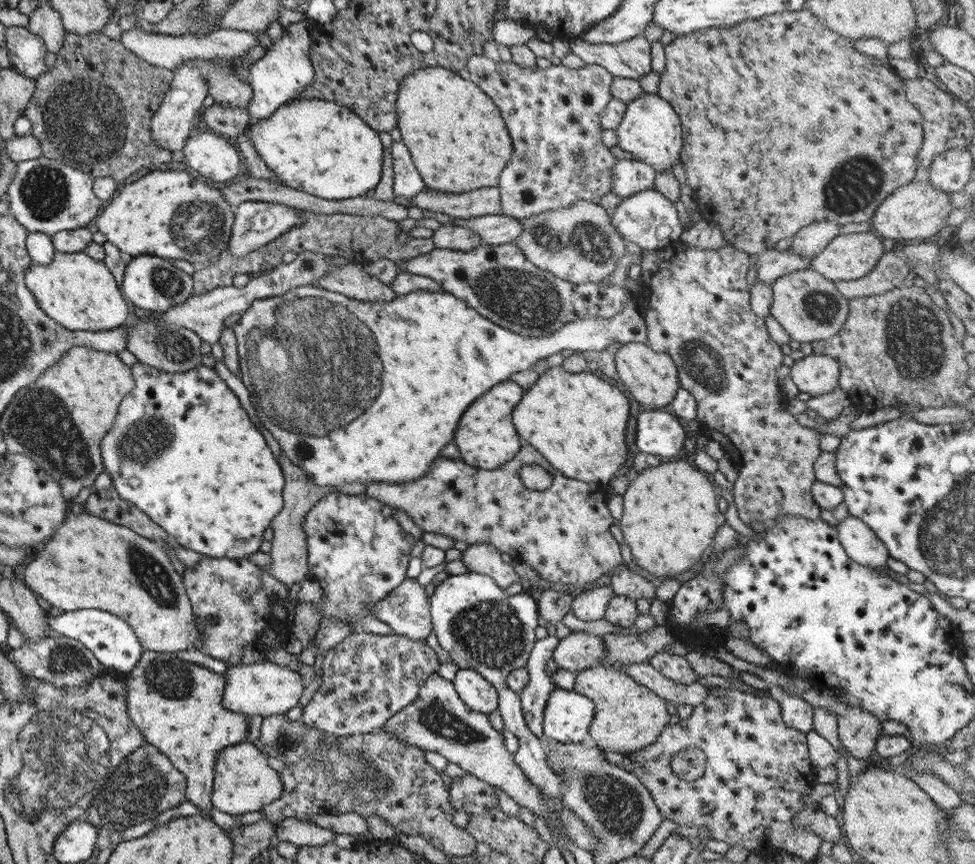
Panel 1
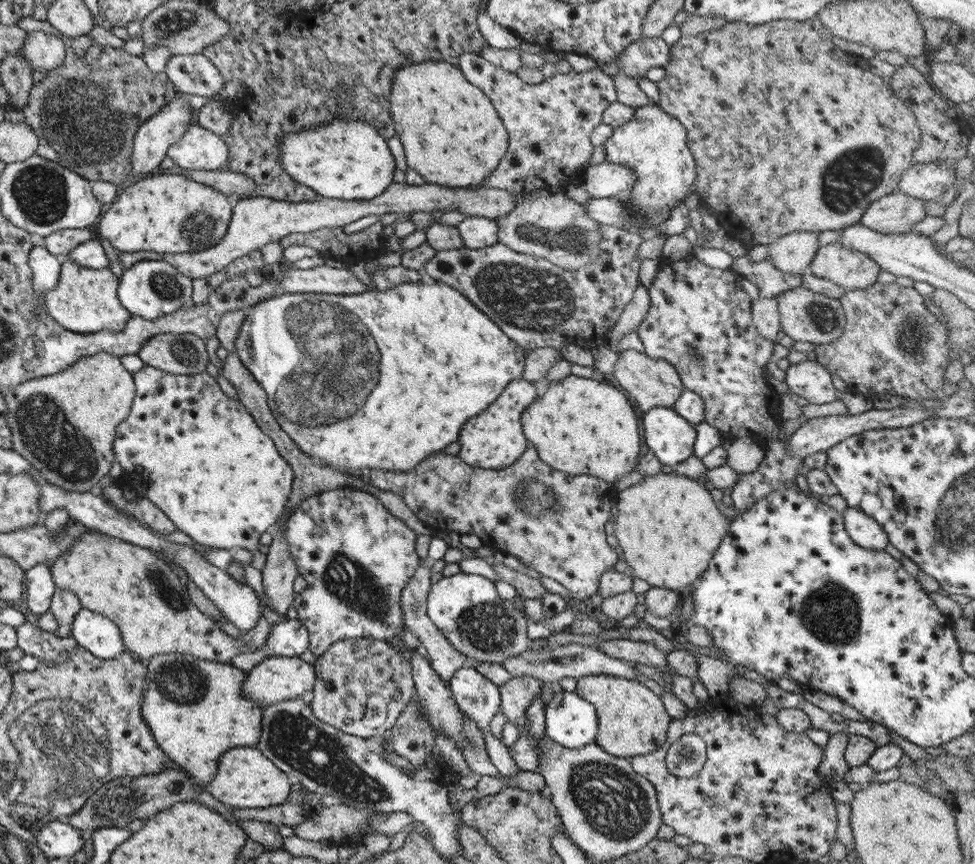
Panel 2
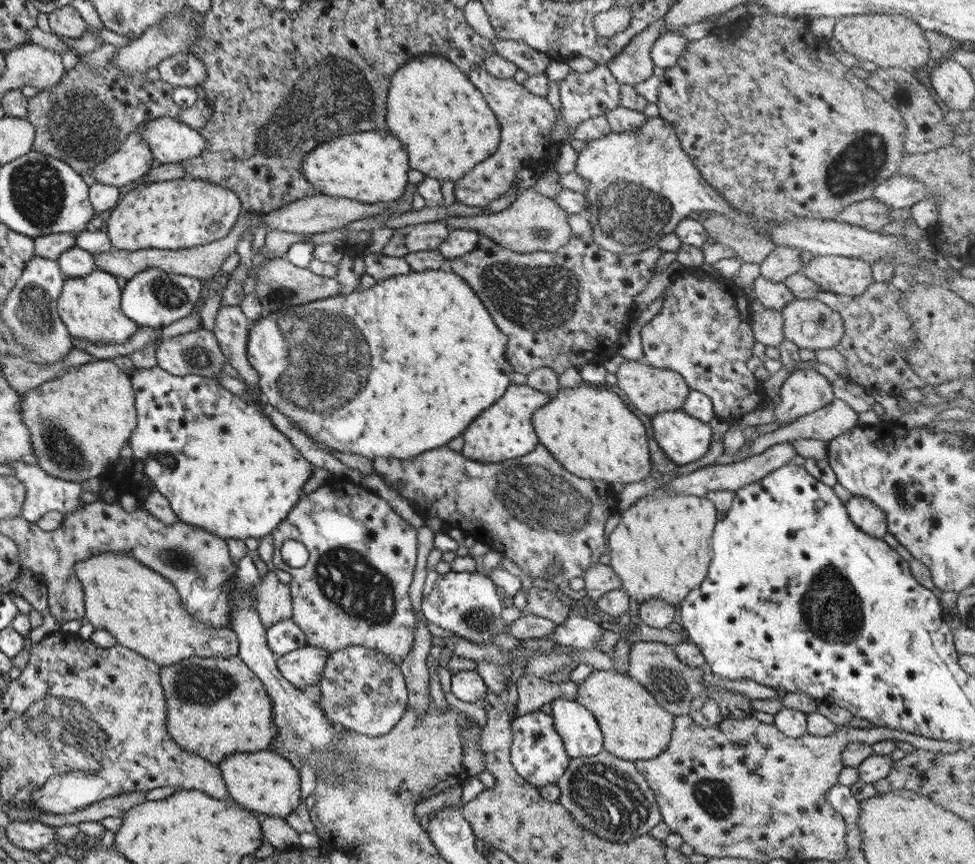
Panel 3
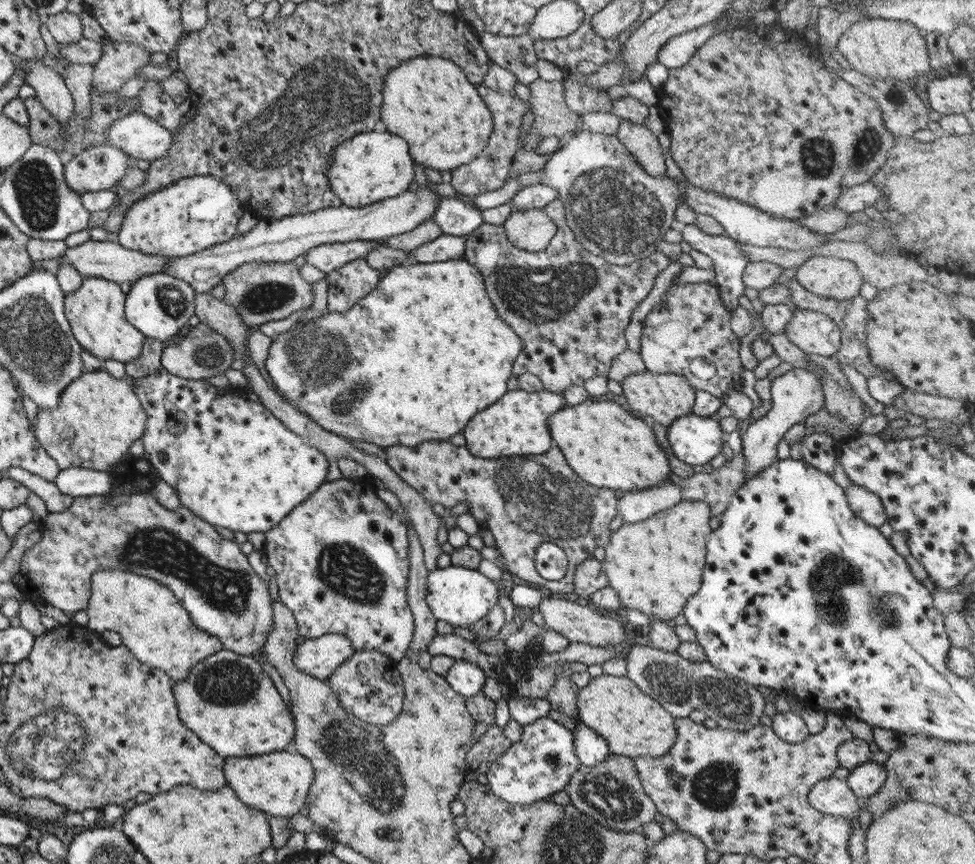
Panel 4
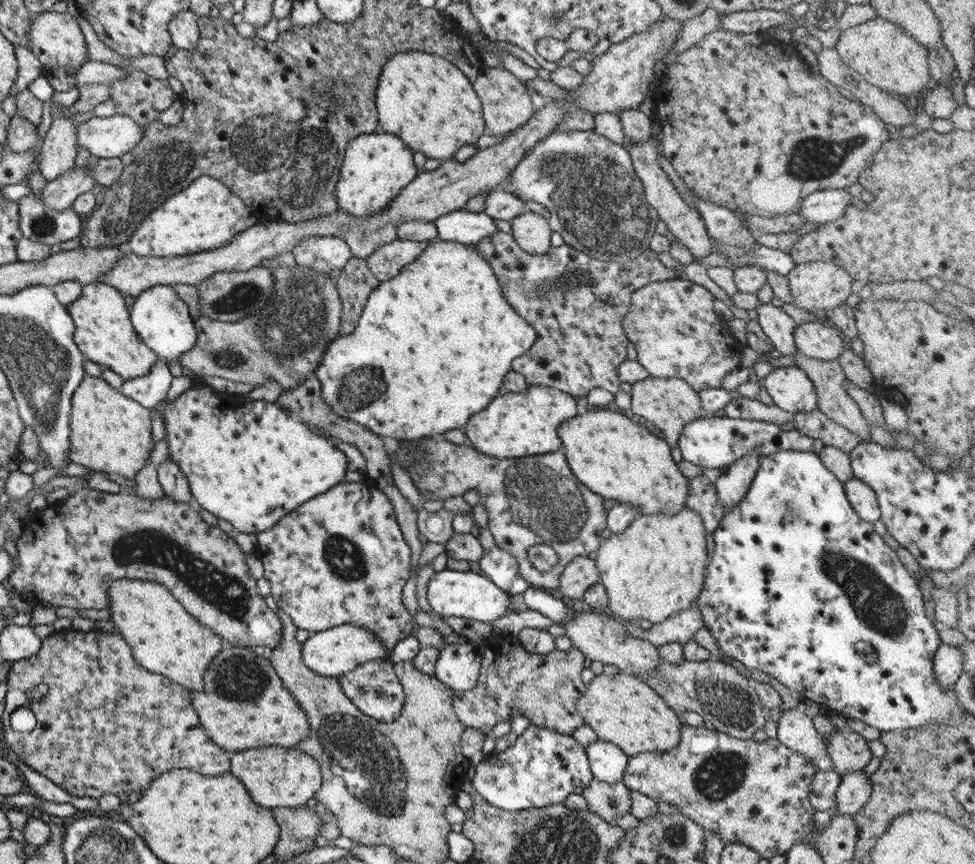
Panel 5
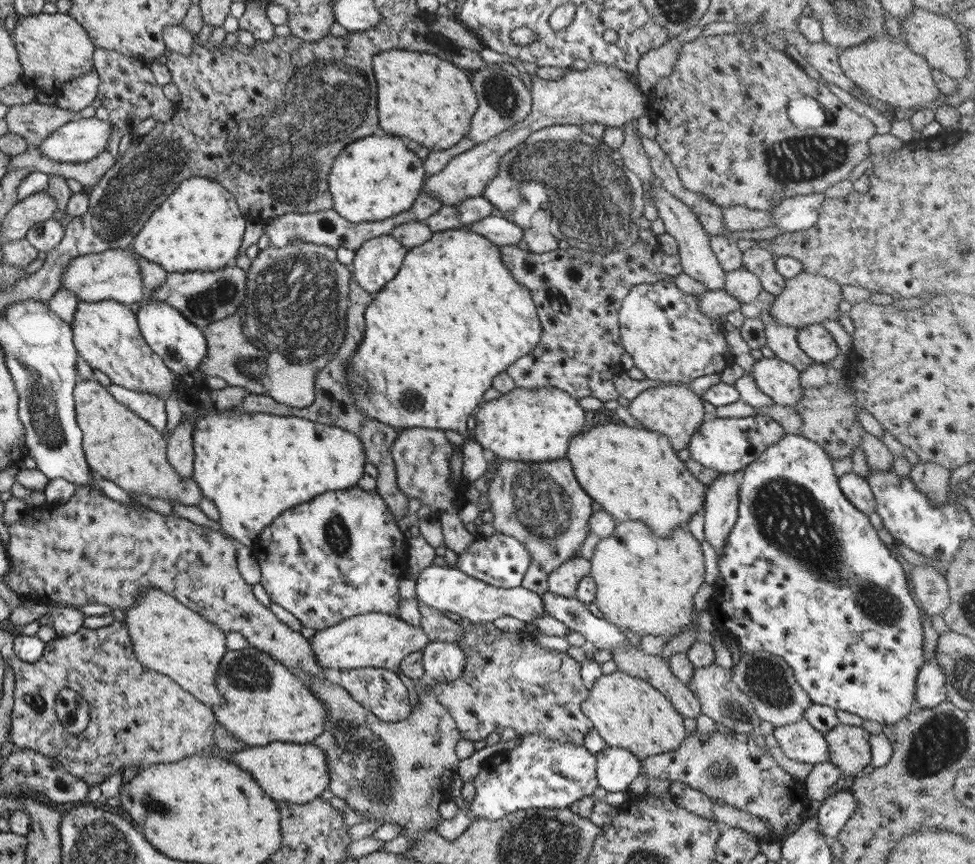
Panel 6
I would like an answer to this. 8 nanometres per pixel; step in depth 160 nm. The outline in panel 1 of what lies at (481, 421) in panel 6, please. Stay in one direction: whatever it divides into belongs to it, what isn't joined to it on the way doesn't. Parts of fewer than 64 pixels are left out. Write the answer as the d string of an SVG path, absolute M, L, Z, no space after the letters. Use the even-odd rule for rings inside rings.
M507 380L496 384L491 390L487 390L487 394L467 406L453 434L453 442L459 448L463 462L483 470L493 470L515 456L515 452L519 450L519 438L511 424L511 408L517 404L523 392L516 383Z

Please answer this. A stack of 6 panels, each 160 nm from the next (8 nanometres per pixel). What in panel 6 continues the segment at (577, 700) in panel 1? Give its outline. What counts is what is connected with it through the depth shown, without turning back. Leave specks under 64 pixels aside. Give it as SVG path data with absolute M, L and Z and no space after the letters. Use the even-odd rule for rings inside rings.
M604 747L594 756L597 784L607 792L625 791L640 771L640 760L624 748Z

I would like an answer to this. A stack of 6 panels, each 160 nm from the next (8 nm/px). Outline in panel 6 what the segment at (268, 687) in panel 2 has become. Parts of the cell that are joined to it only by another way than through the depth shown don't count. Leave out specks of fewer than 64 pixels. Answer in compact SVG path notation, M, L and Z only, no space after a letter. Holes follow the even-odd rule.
M369 612L363 615L347 618L338 624L316 631L310 639L316 662L327 670L351 670L358 668L375 667L387 669L396 673L400 660L415 651L421 651L430 640L420 627L409 626L401 618L390 615Z

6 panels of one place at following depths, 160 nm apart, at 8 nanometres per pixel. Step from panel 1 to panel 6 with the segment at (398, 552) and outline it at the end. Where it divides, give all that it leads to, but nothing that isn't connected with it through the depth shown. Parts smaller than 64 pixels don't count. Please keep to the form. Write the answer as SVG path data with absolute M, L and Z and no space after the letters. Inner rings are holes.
M355 487L325 492L324 494L319 494L319 496L315 496L309 502L285 510L273 519L269 526L261 529L260 534L252 545L254 554L258 556L257 564L260 568L260 581L258 583L261 584L263 590L267 593L271 603L278 604L278 606L287 610L304 627L314 628L317 631L338 624L347 618L369 612L399 618L399 603L401 598L399 597L399 593L397 593L397 582L405 574L408 566L405 552L405 538L406 533L402 532L395 525L389 509L387 509L385 502L378 496L375 490L365 492Z

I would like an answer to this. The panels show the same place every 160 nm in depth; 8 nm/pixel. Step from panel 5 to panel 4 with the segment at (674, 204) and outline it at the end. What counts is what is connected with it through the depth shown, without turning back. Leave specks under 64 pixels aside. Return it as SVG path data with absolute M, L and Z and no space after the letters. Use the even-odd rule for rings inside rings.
M620 119L614 136L624 150L636 158L636 161L646 170L647 174L654 177L665 175L664 158L659 142L655 134L644 124Z

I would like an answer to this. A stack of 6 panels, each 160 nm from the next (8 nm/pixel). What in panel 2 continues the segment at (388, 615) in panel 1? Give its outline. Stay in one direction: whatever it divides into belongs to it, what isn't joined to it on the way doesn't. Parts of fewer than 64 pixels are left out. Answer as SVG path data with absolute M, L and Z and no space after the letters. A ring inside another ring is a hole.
M425 561L415 569L399 595L399 607L403 611L404 628L407 628L419 640L420 650L430 667L437 673L437 676L444 682L448 682L456 670L467 665L467 658L452 646L450 641L444 637L444 634L437 630L437 627L426 616L426 598L430 587L429 576L431 576L429 567L430 561Z

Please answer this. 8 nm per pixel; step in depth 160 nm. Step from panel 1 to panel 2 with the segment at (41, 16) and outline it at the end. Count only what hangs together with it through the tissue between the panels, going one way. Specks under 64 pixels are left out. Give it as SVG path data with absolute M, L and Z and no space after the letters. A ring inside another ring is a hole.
M31 32L27 34L23 45L19 56L29 64L31 72L37 69L49 72L63 63L66 49L65 39L55 38L43 32Z

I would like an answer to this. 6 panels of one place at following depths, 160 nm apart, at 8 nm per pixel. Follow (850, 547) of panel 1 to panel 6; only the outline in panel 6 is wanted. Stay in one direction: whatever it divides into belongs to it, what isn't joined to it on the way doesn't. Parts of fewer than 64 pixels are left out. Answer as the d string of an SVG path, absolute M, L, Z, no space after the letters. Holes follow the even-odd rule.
M847 472L837 482L843 497L855 509L867 516L874 512L874 497L864 478L860 478L859 475L855 475L853 472Z

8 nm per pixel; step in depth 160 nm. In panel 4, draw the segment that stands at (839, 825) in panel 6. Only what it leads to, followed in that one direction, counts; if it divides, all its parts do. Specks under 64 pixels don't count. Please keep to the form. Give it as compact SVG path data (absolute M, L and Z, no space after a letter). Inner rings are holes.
M874 761L857 766L847 772L846 783L858 801L869 798L883 784L886 771Z

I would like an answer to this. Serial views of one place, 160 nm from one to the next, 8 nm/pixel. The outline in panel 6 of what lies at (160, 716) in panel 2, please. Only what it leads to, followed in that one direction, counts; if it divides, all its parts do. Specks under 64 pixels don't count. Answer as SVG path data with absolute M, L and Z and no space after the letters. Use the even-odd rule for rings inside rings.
M255 647L225 651L216 670L216 689L224 703L211 708L214 722L247 746L273 741L311 743L324 731L326 706L291 670Z

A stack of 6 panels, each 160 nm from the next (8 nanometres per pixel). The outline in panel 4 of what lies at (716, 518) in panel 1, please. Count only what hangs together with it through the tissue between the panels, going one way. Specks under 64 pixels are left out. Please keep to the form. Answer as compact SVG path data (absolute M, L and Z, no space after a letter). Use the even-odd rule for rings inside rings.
M680 501L677 505L661 510L645 521L622 523L611 532L607 545L603 547L605 558L600 563L608 578L608 585L619 597L620 605L635 608L647 617L659 621L673 620L680 613L687 598L700 587L705 559L705 542L712 531L709 529L710 510L701 501Z

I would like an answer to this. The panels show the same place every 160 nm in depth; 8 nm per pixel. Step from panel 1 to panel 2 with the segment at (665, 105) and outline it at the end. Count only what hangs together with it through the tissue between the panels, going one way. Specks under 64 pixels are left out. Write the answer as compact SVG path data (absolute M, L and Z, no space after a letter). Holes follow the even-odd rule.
M648 103L643 106L637 107L634 109L632 117L622 125L616 126L615 128L612 128L612 133L609 138L607 138L607 141L605 141L605 162L610 162L615 165L623 165L624 167L627 167L628 169L632 170L632 173L636 176L634 185L631 187L630 192L627 192L624 195L620 195L618 197L622 197L622 199L629 200L627 201L626 205L628 206L628 209L630 210L630 213L632 214L632 217L634 218L634 224L639 224L639 228L655 228L655 227L663 227L663 222L667 220L667 217L669 216L670 210L679 203L683 202L683 199L685 198L685 194L689 192L689 190L692 190L694 192L694 188L692 188L694 180L695 180L695 163L694 160L691 157L691 153L689 153L689 150L687 149L687 146L685 144L686 140L686 130L684 129L684 126L679 122L676 121L675 118L672 116L669 116L667 113L663 112L663 109L660 109L657 104Z

